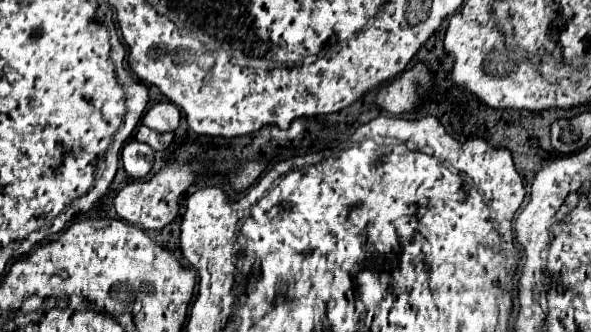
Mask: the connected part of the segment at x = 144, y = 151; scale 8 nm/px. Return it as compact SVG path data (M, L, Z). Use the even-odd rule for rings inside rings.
M130 141L122 149L122 165L126 173L134 179L142 179L150 173L154 161L154 151L140 141Z

